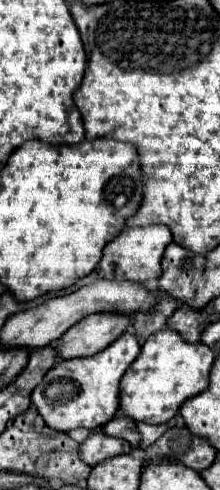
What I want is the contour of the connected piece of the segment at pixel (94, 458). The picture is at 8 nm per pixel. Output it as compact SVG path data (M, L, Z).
M97 430L93 432L81 446L79 446L79 458L89 464L89 466L95 466L99 464L101 460L107 460L107 458L113 458L113 456L119 456L119 454L129 454L131 452L131 446L121 440L121 438L113 438L113 436L107 436L105 432Z

